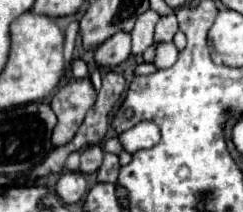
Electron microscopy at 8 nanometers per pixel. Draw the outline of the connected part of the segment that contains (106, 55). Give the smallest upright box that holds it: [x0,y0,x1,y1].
[93,34,131,68]

